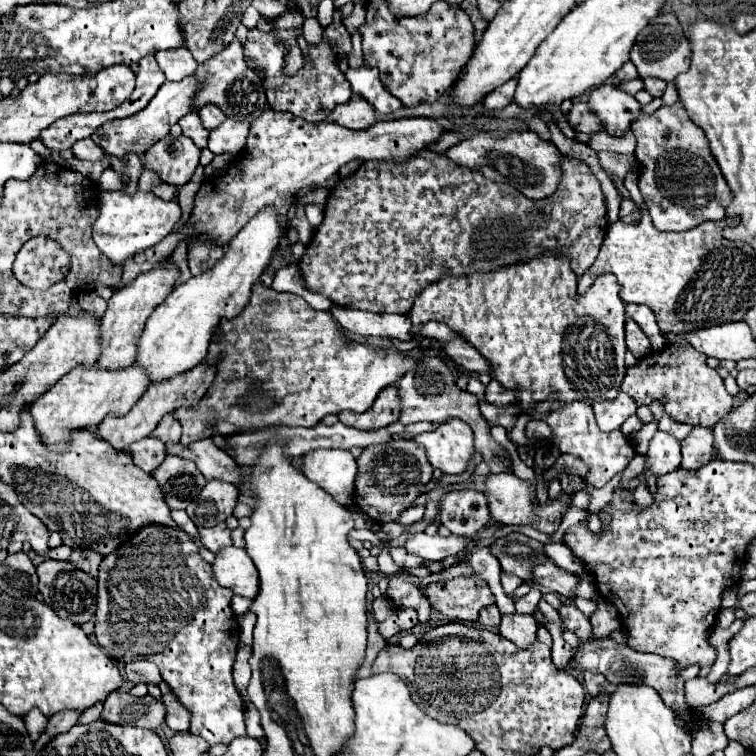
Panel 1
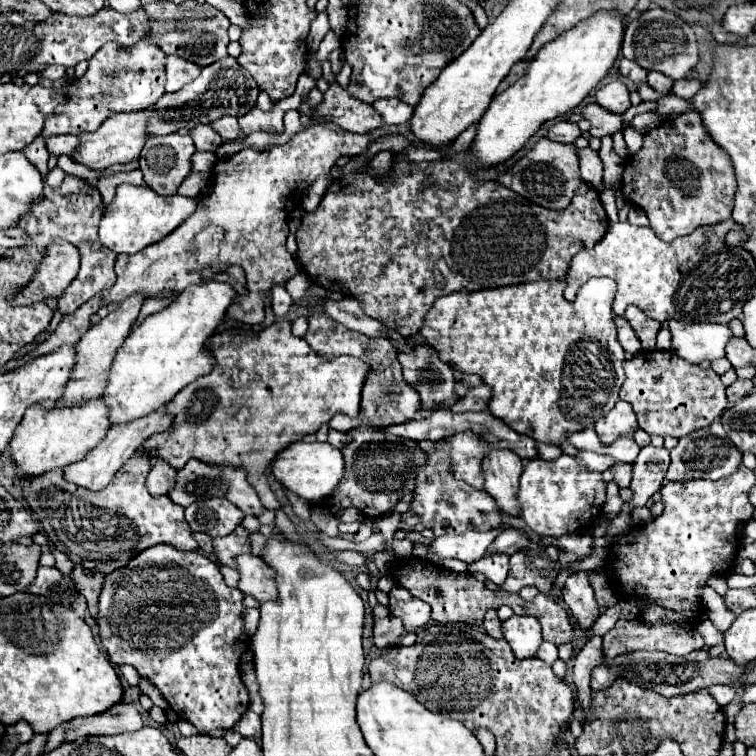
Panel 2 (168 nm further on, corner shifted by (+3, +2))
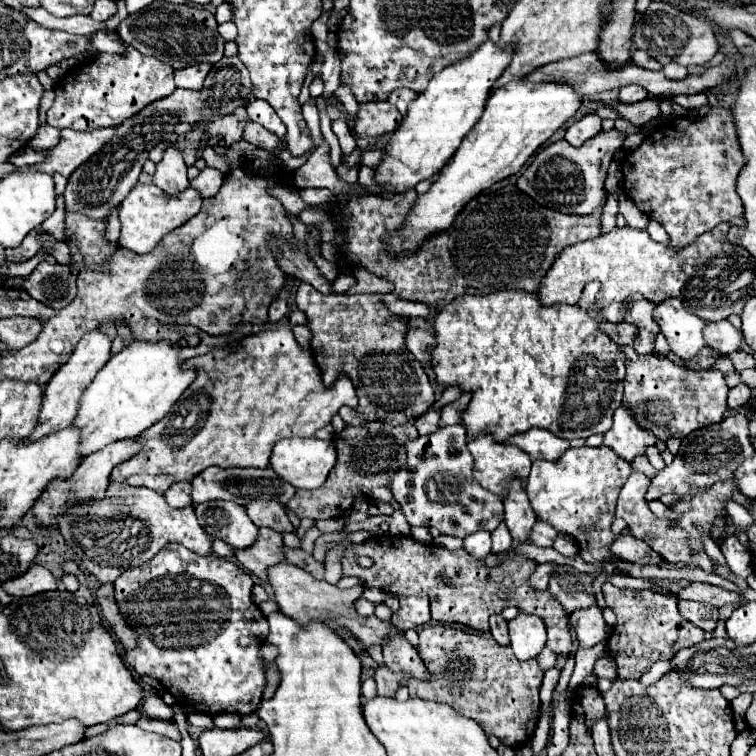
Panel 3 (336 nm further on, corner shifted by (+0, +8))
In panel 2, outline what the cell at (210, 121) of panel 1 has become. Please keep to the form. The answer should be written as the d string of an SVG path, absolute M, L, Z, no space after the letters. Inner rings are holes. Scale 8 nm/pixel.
M225 116L225 118L221 118L221 120L215 120L211 126L213 126L215 132L221 134L225 140L243 138L243 136L241 136L241 128L237 126L237 118L233 118L233 116L229 116L229 118Z

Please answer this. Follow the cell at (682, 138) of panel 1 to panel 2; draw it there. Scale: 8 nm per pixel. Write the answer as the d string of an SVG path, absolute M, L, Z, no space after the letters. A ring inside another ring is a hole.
M693 110L665 120L659 128L645 134L643 148L625 164L621 190L631 204L647 214L653 232L661 240L671 242L699 226L731 218L735 174L731 158L713 142L701 114Z

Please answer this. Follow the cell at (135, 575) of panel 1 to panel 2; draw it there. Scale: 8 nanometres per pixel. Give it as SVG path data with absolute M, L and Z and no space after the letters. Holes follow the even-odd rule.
M159 544L159 546L151 546L151 548L143 550L137 558L133 558L127 564L127 568L115 570L113 574L105 576L105 584L103 584L103 590L101 590L101 596L99 596L99 634L101 634L101 644L107 650L109 660L115 666L131 664L139 672L141 678L147 678L151 684L155 684L159 688L159 692L169 702L173 712L177 710L181 718L195 724L195 728L201 734L207 734L207 732L217 730L217 728L219 730L231 730L239 722L239 718L245 714L245 710L249 708L249 694L247 694L247 688L241 680L241 670L239 670L241 654L245 654L245 650L249 650L249 640L251 640L249 634L243 628L243 612L245 612L245 604L243 604L241 590L229 588L225 584L223 574L219 570L219 564L215 560L209 560L201 552L181 552L181 550L175 550L173 546Z

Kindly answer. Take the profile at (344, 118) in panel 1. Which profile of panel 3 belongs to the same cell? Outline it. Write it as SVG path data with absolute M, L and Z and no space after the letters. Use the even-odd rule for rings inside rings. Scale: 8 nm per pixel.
M386 100L360 104L356 120L354 120L354 136L356 138L376 138L386 132L392 132L400 126L402 116L388 104Z

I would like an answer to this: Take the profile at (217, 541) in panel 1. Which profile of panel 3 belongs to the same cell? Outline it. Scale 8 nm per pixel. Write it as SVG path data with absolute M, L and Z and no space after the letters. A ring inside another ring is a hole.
M260 528L258 538L252 546L236 550L236 560L242 564L244 570L248 570L264 580L264 568L284 560L280 534L270 528Z

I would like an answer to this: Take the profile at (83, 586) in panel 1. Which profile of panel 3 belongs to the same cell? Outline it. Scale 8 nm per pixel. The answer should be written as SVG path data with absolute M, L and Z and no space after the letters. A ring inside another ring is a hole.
M34 564L24 576L4 582L4 590L8 594L18 596L18 598L20 596L32 596L38 592L56 590L56 588L58 588L58 580L52 576L52 572L46 570L44 566L38 566L38 564Z

